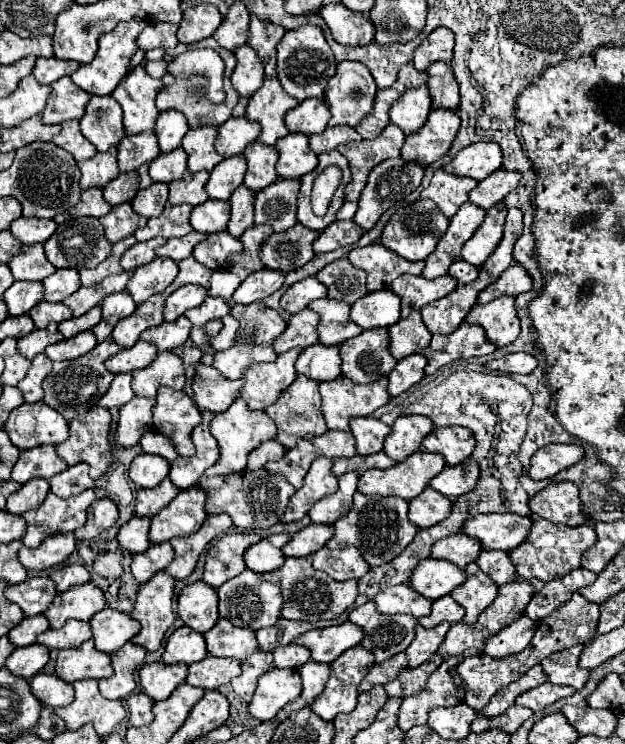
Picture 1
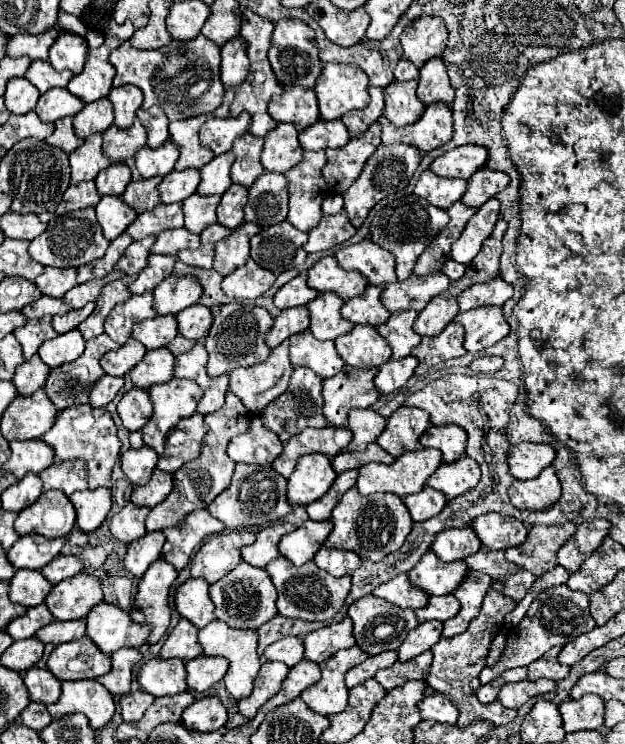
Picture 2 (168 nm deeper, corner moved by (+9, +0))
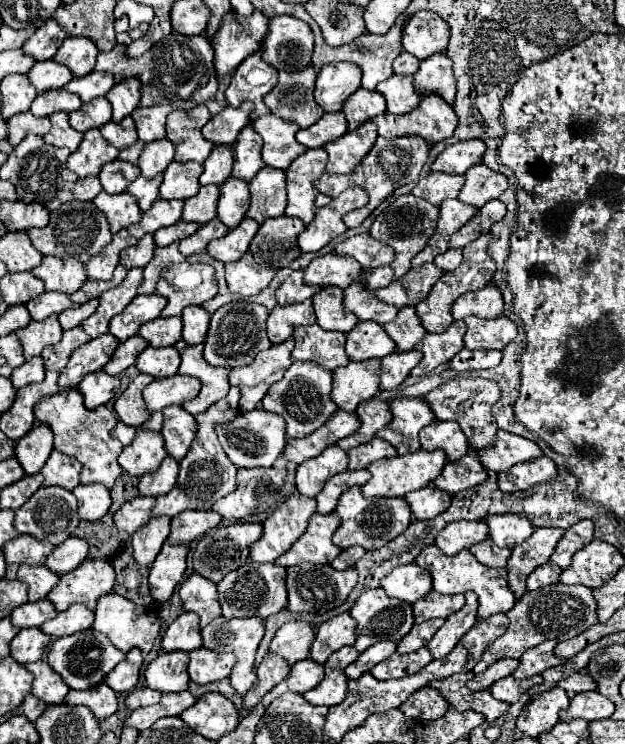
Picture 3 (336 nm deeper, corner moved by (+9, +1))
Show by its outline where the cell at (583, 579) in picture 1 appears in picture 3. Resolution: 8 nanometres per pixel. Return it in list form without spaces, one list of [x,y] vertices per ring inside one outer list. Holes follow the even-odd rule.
[[[545,563],[541,567],[537,567],[529,577],[527,577],[527,591],[537,589],[541,585],[553,585],[559,581],[561,569],[555,563]]]

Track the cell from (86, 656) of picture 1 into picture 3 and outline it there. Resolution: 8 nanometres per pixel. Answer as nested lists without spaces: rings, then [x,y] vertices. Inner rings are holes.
[[[87,629],[83,633],[75,633],[75,635],[67,635],[67,637],[57,639],[51,645],[51,651],[49,651],[49,657],[47,657],[49,665],[61,675],[61,679],[71,689],[89,689],[89,687],[95,687],[123,659],[125,659],[125,653],[115,649],[105,635],[101,635],[101,633],[93,631],[93,629]]]

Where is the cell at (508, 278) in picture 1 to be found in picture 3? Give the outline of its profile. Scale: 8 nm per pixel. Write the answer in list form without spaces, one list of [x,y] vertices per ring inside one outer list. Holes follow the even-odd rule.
[[[487,285],[479,291],[465,293],[453,303],[453,319],[477,315],[481,319],[495,319],[503,311],[503,295],[499,287]]]

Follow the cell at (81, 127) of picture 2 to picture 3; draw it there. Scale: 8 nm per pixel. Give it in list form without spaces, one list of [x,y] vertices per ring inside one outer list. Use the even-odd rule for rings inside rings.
[[[95,99],[91,101],[89,105],[81,107],[79,111],[73,111],[69,115],[69,123],[75,131],[79,133],[85,133],[89,129],[95,129],[95,127],[101,127],[105,123],[111,121],[111,103],[107,99]]]

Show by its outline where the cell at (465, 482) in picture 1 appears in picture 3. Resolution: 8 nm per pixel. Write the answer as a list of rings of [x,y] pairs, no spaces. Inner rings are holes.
[[[465,455],[455,463],[447,463],[441,475],[433,481],[433,485],[441,491],[447,491],[449,495],[455,495],[459,491],[465,491],[469,487],[483,483],[485,479],[487,479],[487,471],[481,465],[481,461],[477,457]]]

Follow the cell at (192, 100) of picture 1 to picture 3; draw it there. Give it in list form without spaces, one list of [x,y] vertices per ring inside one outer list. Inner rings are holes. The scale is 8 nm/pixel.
[[[171,33],[159,43],[155,43],[145,55],[129,57],[125,45],[115,45],[109,53],[97,55],[95,71],[109,71],[115,77],[115,83],[121,83],[125,77],[137,77],[141,81],[141,105],[161,105],[169,103],[173,109],[193,109],[201,103],[207,103],[217,93],[217,77],[213,67],[213,45],[203,35],[185,37],[179,33]],[[173,57],[191,57],[191,65],[187,69],[179,69],[173,63]]]

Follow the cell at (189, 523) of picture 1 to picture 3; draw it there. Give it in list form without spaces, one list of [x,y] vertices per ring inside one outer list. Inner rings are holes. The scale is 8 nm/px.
[[[231,387],[227,397],[213,403],[213,407],[209,407],[205,413],[195,415],[195,419],[199,423],[197,437],[195,437],[191,449],[187,451],[185,459],[179,463],[179,475],[177,475],[175,487],[167,495],[157,497],[157,503],[151,511],[153,517],[163,517],[163,515],[175,517],[187,509],[207,511],[207,509],[211,509],[211,505],[215,501],[219,501],[221,497],[225,497],[227,493],[231,493],[235,489],[237,467],[227,459],[225,451],[221,449],[217,433],[215,433],[215,425],[229,423],[229,419],[235,419],[237,413],[239,413],[239,391],[237,391],[237,387]]]

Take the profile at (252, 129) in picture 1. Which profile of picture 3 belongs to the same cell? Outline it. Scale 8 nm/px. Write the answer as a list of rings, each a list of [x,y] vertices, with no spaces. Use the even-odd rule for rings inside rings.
[[[243,103],[237,109],[227,107],[219,115],[213,115],[209,123],[201,129],[203,137],[215,145],[233,145],[239,131],[245,125],[249,125],[249,113],[251,113],[251,103]]]

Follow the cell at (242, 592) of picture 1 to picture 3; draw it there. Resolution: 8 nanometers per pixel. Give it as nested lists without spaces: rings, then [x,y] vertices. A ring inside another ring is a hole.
[[[245,563],[233,573],[227,573],[219,587],[219,603],[223,609],[225,619],[245,619],[245,617],[261,617],[267,619],[269,615],[279,613],[287,607],[287,591],[285,591],[285,567],[275,563]]]

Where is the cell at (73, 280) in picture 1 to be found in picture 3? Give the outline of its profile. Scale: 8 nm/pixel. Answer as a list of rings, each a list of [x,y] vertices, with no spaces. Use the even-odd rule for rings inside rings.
[[[45,257],[31,273],[45,283],[45,291],[61,291],[67,295],[75,293],[87,281],[85,265],[77,259]]]

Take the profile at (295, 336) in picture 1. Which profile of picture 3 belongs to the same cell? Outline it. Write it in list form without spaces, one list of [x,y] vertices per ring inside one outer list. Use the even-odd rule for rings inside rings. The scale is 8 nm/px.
[[[311,299],[297,305],[285,305],[285,307],[277,305],[267,319],[267,337],[273,345],[277,345],[289,339],[297,327],[313,323],[315,323],[315,313]]]

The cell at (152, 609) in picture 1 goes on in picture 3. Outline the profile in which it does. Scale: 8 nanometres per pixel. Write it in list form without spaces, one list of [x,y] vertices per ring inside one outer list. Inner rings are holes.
[[[165,543],[149,569],[149,591],[155,603],[167,603],[185,573],[189,547]]]

